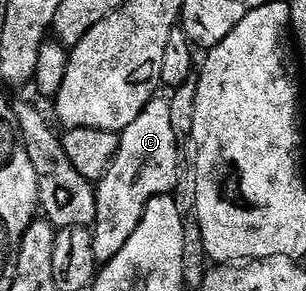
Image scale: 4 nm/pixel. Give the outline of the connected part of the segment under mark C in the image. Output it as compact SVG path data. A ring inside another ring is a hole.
M152 98L133 122L119 138L119 153L117 158L113 158L113 166L105 174L103 180L98 181L95 197L97 198L97 214L91 237L93 238L93 254L95 255L96 265L102 266L108 264L117 254L121 254L121 246L133 238L133 230L141 222L145 214L147 204L155 196L166 196L174 193L180 187L179 181L179 140L175 137L177 126L173 118L169 118L169 103L166 99Z

